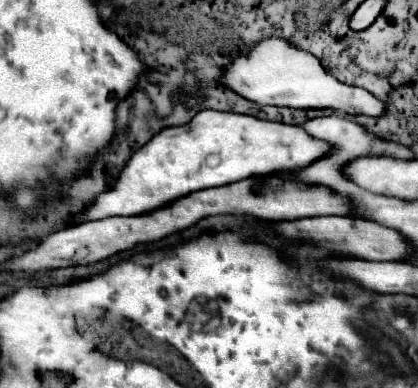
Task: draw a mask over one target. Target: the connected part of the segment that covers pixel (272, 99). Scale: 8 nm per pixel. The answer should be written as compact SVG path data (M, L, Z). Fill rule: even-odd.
M283 38L263 40L247 56L239 56L223 76L223 84L237 94L241 94L247 100L269 104L269 106L289 106L289 108L333 108L341 114L363 114L371 118L379 118L387 114L387 104L379 98L375 98L371 92L347 86L339 80L335 80L327 70L321 66L321 62L293 44L289 44Z

